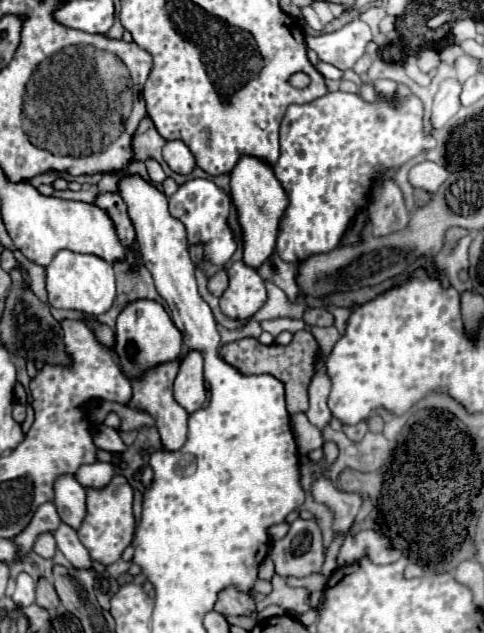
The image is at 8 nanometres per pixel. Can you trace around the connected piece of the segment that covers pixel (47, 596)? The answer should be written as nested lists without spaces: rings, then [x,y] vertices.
[[[40,579],[36,585],[36,605],[42,609],[56,609],[60,605],[60,599],[56,597],[54,585],[48,579]]]

